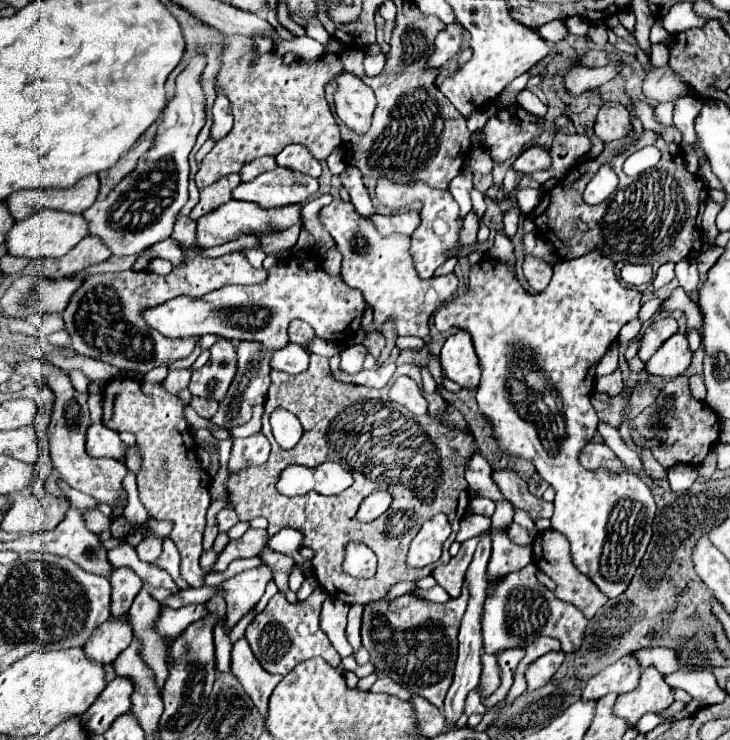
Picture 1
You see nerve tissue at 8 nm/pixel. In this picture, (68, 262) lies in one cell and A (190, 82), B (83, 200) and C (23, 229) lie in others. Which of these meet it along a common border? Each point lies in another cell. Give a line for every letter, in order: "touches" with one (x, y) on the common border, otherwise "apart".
A: touches (101, 242)
B: apart
C: touches (66, 252)

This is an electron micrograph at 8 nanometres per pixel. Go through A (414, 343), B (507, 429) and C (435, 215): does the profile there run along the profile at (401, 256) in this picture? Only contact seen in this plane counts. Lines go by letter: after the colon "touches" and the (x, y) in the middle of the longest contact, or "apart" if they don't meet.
A: touches (413, 335)
B: touches (443, 303)
C: touches (413, 265)

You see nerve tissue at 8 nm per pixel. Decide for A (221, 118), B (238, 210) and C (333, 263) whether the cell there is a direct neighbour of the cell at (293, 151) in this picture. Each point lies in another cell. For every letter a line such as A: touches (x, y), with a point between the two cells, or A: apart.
A: apart
B: apart
C: apart

